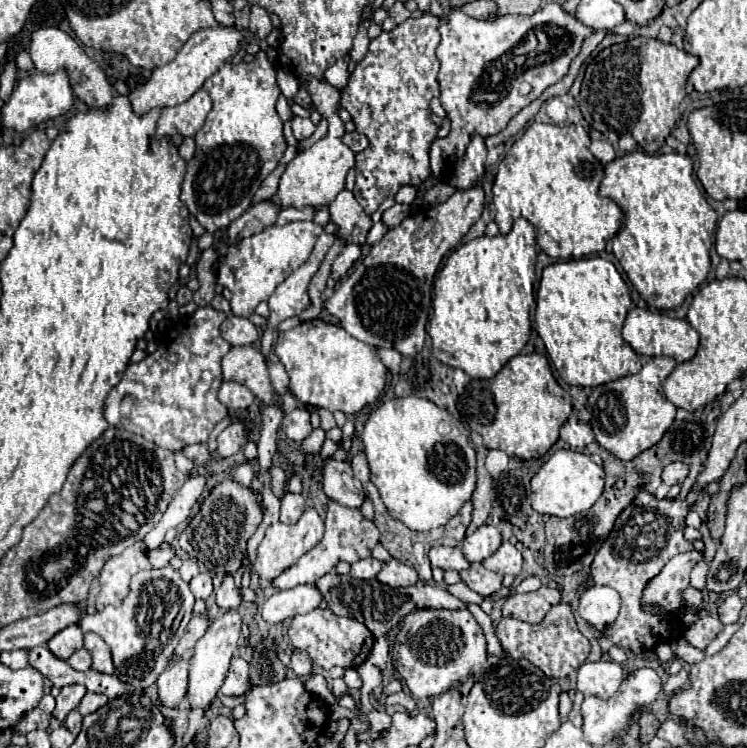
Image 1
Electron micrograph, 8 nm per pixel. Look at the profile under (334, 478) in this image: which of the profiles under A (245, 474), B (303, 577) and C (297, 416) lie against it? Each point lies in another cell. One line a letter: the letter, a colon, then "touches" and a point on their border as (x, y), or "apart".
A: apart
B: touches (344, 505)
C: apart

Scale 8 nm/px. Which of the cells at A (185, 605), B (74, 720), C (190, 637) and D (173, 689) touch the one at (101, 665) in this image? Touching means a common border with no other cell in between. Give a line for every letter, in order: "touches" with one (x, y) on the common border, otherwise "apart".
A: touches (106, 644)
B: apart
C: apart
D: apart

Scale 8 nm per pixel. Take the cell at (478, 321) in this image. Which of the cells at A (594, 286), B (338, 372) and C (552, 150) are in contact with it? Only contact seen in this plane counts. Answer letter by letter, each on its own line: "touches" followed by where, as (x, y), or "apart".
A: touches (532, 308)
B: apart
C: touches (530, 223)

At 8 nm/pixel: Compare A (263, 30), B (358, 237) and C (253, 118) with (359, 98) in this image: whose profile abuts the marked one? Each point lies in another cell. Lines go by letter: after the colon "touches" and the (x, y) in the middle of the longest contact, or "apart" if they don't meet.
A: apart
B: touches (359, 204)
C: apart

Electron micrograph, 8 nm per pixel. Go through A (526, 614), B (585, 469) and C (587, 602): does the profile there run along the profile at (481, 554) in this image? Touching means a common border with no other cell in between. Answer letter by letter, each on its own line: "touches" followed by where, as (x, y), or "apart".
A: apart
B: apart
C: apart

